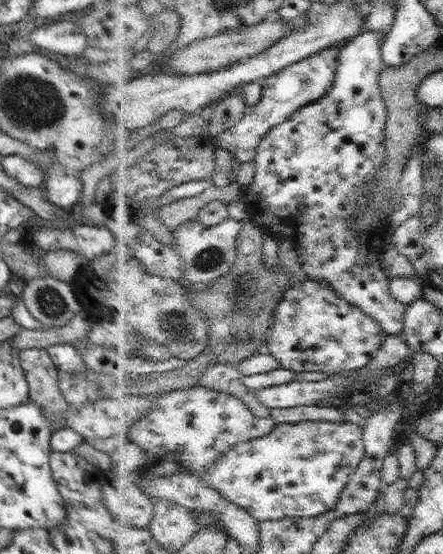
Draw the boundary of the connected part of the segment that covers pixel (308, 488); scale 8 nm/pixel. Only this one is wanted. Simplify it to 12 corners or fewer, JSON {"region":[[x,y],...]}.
{"region":[[362,422],[281,423],[201,478],[269,519],[339,505]]}

